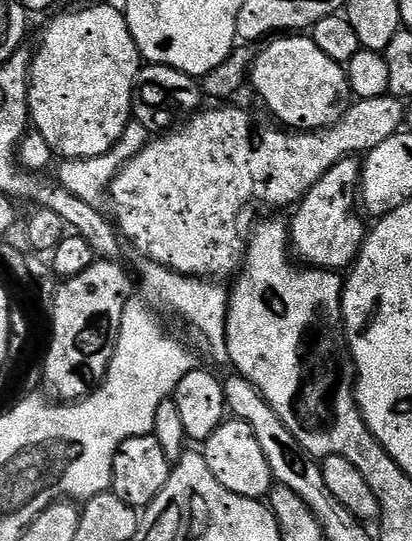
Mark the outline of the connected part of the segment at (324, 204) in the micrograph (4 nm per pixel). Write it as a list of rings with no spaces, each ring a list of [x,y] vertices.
[[[354,157],[341,159],[339,163],[332,165],[332,169],[328,169],[328,173],[324,173],[324,177],[320,177],[320,181],[316,181],[316,185],[312,185],[312,189],[297,204],[298,212],[295,213],[294,220],[289,220],[288,226],[293,254],[303,264],[341,272],[349,268],[358,258],[358,253],[362,249],[362,241],[368,234],[367,224],[362,224],[363,216],[360,214],[361,185],[361,162]]]

